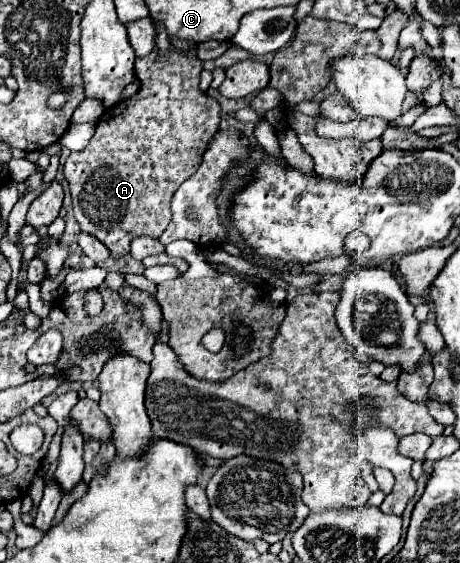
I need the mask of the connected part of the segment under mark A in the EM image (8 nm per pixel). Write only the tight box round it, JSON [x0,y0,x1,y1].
[64,50,220,258]

